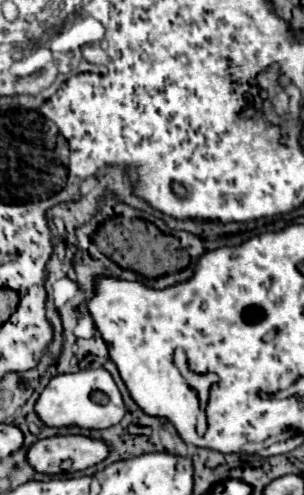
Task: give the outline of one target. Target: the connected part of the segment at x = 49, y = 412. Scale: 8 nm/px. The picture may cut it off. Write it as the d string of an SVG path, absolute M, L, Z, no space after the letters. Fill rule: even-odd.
M90 368L80 370L76 374L60 374L50 380L50 384L44 388L36 402L36 412L40 420L48 426L80 426L80 428L110 428L112 424L118 424L126 412L126 406L122 404L122 394L112 378L110 372L104 372L104 368ZM92 392L104 392L108 396L106 404L96 404L92 400Z

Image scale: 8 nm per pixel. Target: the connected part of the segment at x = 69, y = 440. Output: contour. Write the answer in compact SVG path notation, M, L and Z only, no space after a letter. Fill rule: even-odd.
M52 436L46 440L38 440L30 452L28 462L44 474L62 474L86 470L104 458L110 456L108 444L104 440L94 440L88 436ZM66 462L72 462L70 470L64 468Z

